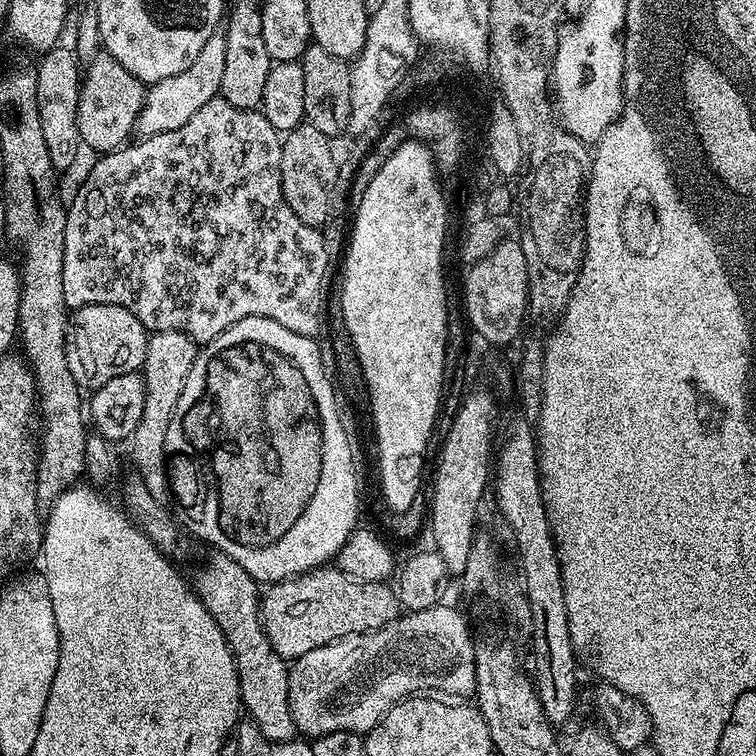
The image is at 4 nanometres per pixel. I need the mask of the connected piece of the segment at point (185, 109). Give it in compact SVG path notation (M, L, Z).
M217 32L202 46L194 62L182 70L182 74L174 74L174 78L162 78L151 85L144 93L144 105L136 119L135 131L141 137L162 134L166 130L178 130L178 126L186 126L210 98L221 95L223 65L226 63L226 46L223 33Z

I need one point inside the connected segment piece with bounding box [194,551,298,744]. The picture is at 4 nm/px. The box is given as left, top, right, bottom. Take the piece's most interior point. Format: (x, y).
(229, 594)

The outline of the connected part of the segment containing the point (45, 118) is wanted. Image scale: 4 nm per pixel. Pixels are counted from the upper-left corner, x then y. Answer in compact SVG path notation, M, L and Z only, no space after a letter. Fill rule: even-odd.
M68 46L48 49L39 57L40 65L35 65L36 85L38 86L38 110L42 114L42 135L46 137L46 150L50 150L50 162L58 170L68 168L82 153L80 135L78 134L78 98L82 79L82 64L75 51Z

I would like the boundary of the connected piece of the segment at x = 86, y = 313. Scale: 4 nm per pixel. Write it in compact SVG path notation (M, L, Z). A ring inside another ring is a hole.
M112 303L91 304L77 308L69 317L64 349L70 374L82 390L96 391L111 378L139 371L148 352L149 332L144 324L126 310Z

